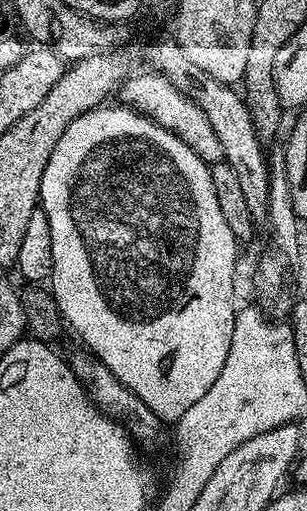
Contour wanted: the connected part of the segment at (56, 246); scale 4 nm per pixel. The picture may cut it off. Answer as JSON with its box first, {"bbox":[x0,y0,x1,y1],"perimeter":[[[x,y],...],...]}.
{"bbox":[39,106,239,422],"perimeter":[[[102,106],[83,113],[55,142],[55,150],[47,166],[43,170],[43,180],[39,193],[39,208],[44,212],[51,226],[51,254],[53,255],[53,275],[51,291],[58,304],[60,319],[68,323],[81,335],[86,349],[103,362],[145,403],[162,422],[175,422],[207,390],[211,390],[211,382],[219,378],[219,370],[223,370],[223,362],[227,362],[227,350],[231,350],[231,334],[235,326],[237,312],[233,308],[233,279],[237,276],[237,248],[239,242],[235,234],[231,234],[231,226],[227,226],[223,214],[219,211],[219,202],[215,199],[215,186],[211,186],[210,165],[204,164],[175,134],[160,128],[149,117],[140,115],[131,108]]]}

